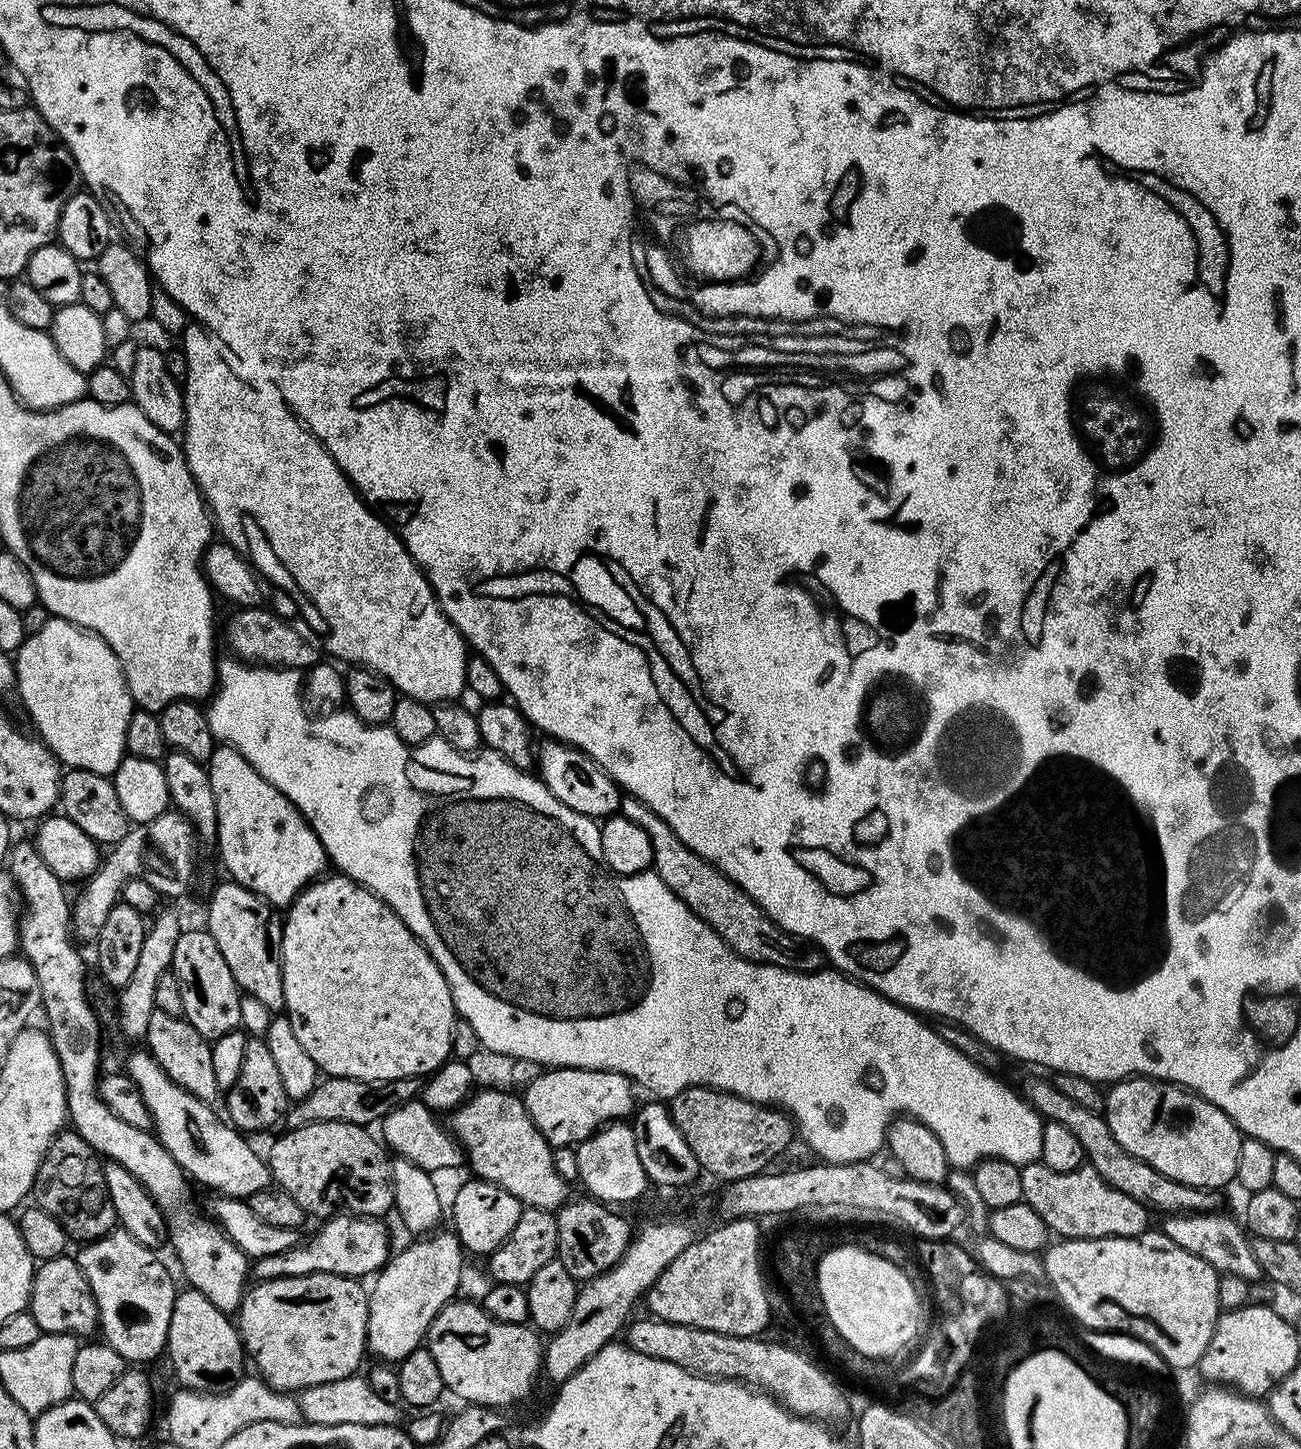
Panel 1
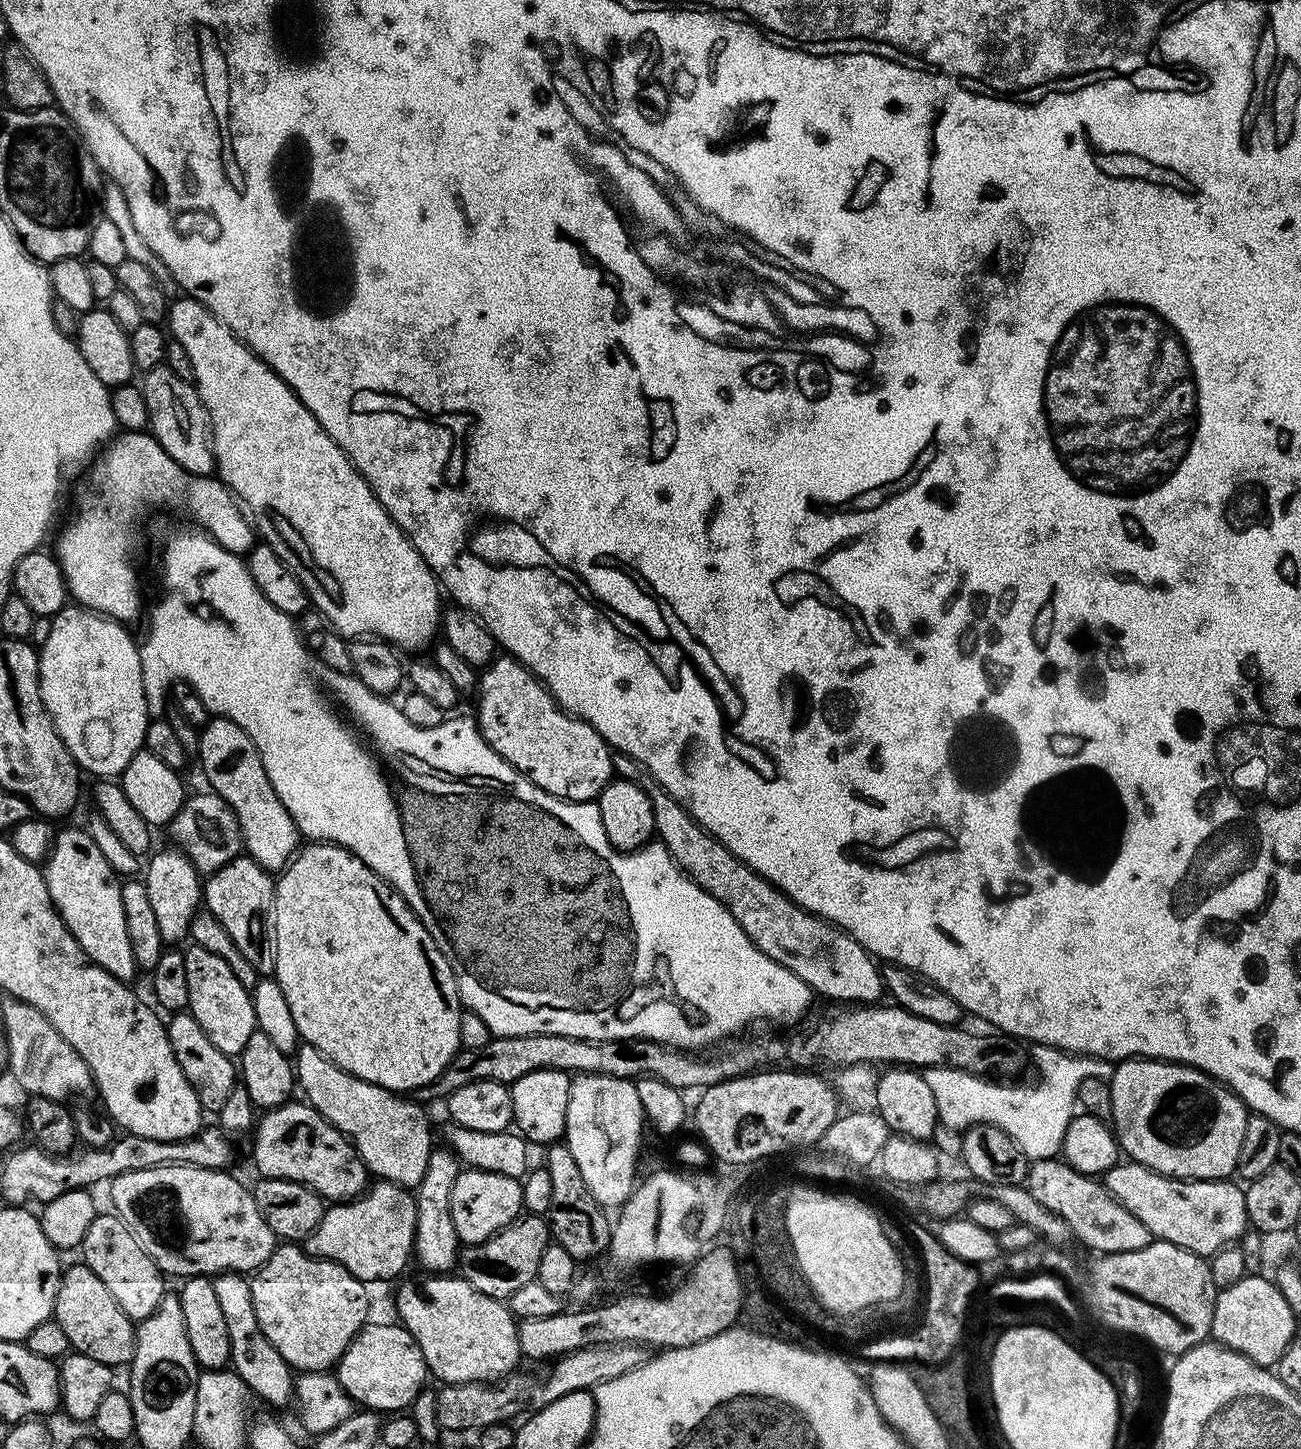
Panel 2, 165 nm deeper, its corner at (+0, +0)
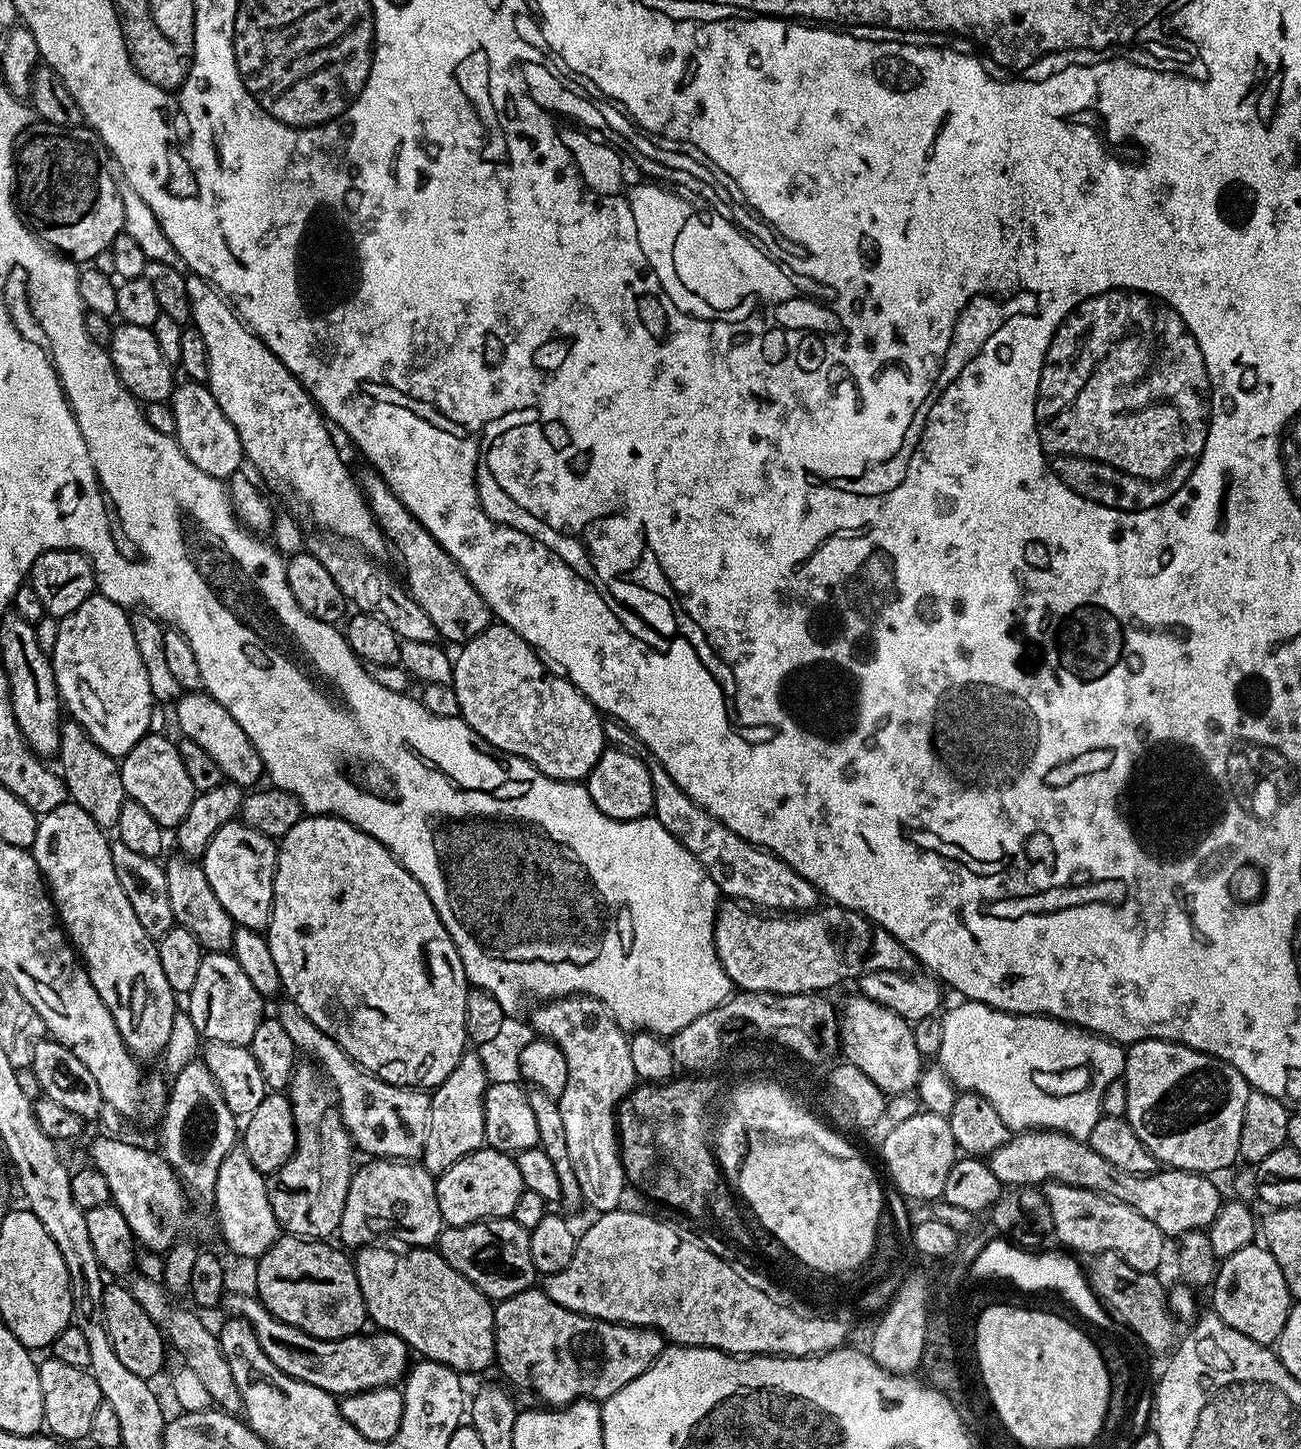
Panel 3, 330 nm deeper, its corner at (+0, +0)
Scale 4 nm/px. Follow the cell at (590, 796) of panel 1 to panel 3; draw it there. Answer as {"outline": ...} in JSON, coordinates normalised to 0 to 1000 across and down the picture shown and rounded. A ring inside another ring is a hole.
{"outline":[[[384,429],[376,431],[370,438],[353,445],[351,450],[354,451],[350,451],[347,457],[347,473],[349,479],[352,479],[354,496],[365,504],[376,517],[384,520],[400,522],[424,538],[451,539],[462,520],[466,518],[464,500],[462,492],[436,467],[421,464],[422,459],[415,451],[392,435],[392,432]]]}

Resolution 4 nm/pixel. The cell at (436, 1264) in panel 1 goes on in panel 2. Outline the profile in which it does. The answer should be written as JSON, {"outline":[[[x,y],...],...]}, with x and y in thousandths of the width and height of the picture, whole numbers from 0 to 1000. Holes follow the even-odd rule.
{"outline":[[[341,791],[333,792],[331,799],[327,802],[327,810],[324,810],[324,816],[320,818],[320,861],[319,869],[329,879],[344,879],[351,874],[352,865],[355,861],[349,849],[349,841],[346,841],[346,821],[349,821],[349,816],[355,807],[354,800],[350,796]]]}

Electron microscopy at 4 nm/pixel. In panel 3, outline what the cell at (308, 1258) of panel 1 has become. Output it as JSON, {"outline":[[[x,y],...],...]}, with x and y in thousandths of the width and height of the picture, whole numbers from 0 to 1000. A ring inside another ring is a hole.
{"outline":[[[284,800],[271,810],[269,821],[266,824],[266,835],[263,835],[263,843],[260,851],[262,859],[271,863],[288,859],[290,857],[301,857],[305,856],[307,860],[332,860],[338,855],[338,851],[343,845],[337,835],[335,826],[335,816],[331,810],[326,807],[325,803],[313,801]]]}

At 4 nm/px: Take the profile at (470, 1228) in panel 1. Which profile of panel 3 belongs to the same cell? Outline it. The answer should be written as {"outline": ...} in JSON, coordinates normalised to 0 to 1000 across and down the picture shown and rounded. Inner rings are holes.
{"outline":[[[371,792],[360,798],[357,798],[346,807],[334,812],[337,835],[342,845],[358,846],[368,842],[384,842],[393,840],[398,827],[404,821],[401,810],[396,800],[390,795],[384,795],[377,792]]]}

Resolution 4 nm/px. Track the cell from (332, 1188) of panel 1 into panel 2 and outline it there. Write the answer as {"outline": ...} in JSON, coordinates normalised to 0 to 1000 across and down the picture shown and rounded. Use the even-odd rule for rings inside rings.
{"outline":[[[222,761],[204,767],[199,771],[195,778],[197,787],[194,790],[194,801],[197,803],[199,811],[204,814],[217,813],[223,816],[234,817],[236,820],[242,821],[252,830],[264,830],[272,828],[284,817],[284,810],[278,799],[274,796],[274,792],[259,780],[253,773],[249,773],[244,766],[241,766],[236,761]]]}

